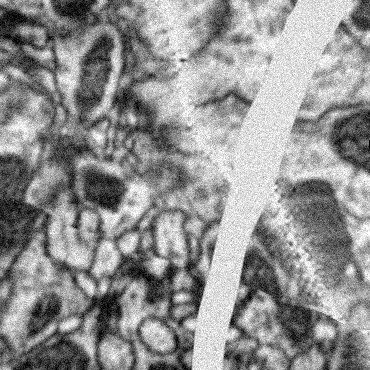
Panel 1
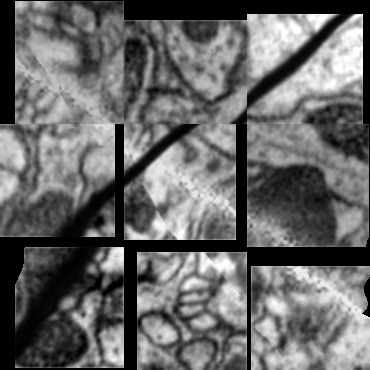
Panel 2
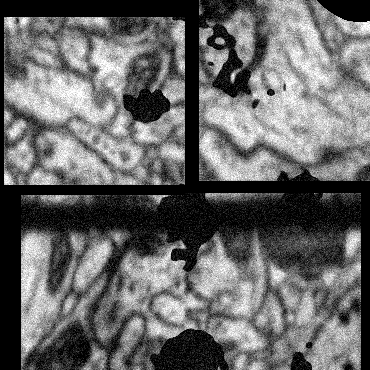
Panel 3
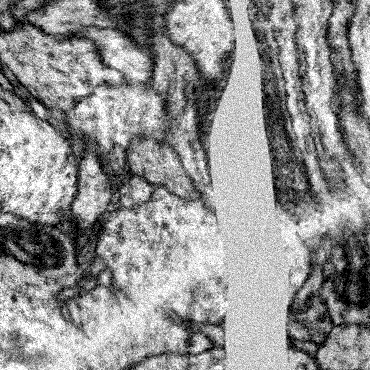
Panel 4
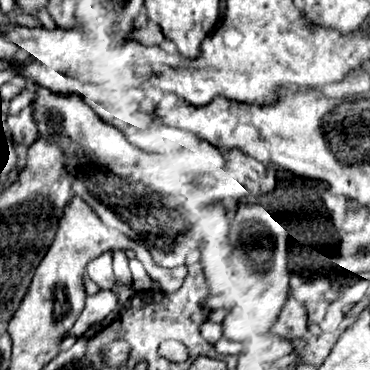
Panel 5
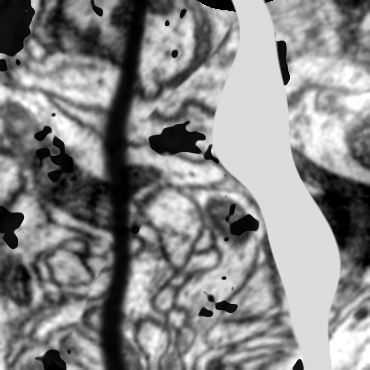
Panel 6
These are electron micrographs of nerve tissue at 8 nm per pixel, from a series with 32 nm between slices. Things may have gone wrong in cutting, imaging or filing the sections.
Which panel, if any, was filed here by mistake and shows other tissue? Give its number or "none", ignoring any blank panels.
4

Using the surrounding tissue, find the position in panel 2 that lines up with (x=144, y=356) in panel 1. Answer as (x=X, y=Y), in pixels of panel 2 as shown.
(x=143, y=348)

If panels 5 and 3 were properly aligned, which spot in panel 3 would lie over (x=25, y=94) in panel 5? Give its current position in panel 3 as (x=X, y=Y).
(x=18, y=123)

